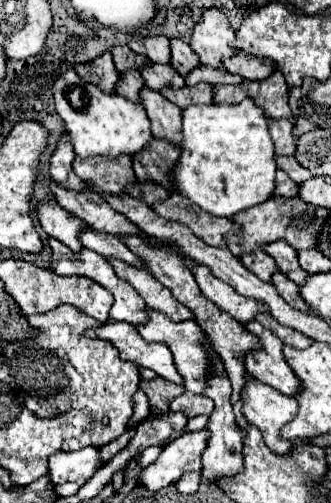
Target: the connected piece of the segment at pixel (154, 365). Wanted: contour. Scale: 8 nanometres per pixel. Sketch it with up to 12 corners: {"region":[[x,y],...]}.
{"region":[[105,322],[85,336],[111,342],[123,360],[183,384],[165,344],[145,342],[133,324]]}

